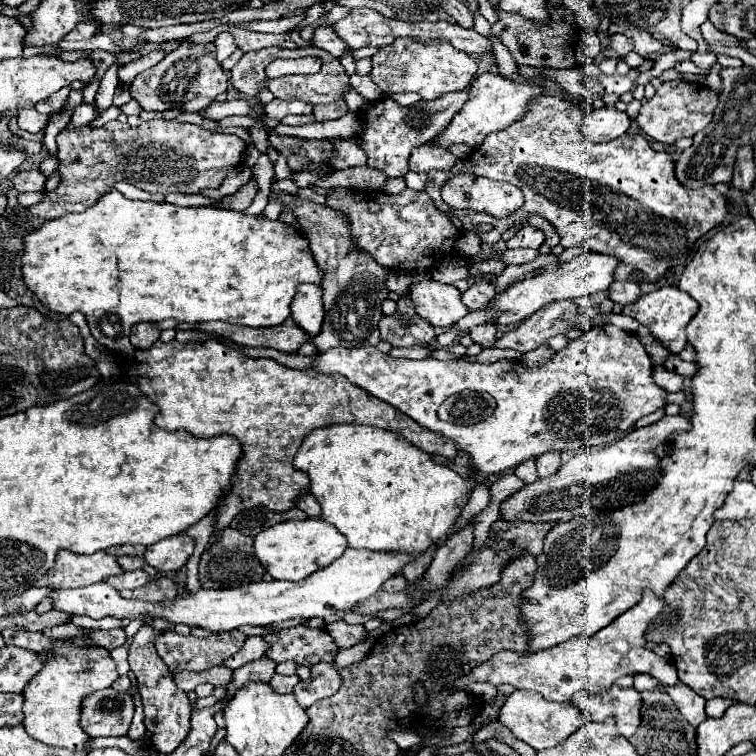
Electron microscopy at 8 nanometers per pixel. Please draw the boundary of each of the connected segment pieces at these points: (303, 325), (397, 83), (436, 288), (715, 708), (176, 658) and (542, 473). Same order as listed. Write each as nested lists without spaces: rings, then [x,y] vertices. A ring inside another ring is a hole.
[[[300,285],[298,293],[292,299],[292,319],[304,333],[312,339],[320,333],[324,307],[322,307],[322,289],[318,285]]]
[[[400,37],[392,45],[382,47],[372,57],[370,77],[384,93],[414,91],[414,93],[420,93],[422,99],[436,99],[442,93],[460,91],[466,85],[470,85],[476,69],[478,69],[476,61],[468,53],[454,49],[448,41],[436,39],[436,41],[418,43],[414,39]]]
[[[420,281],[410,287],[408,295],[414,303],[416,313],[434,327],[448,329],[470,313],[468,307],[460,301],[460,291],[454,285]]]
[[[716,697],[712,701],[706,703],[706,713],[708,717],[722,717],[722,713],[728,709],[728,705],[734,703],[734,701],[726,701],[724,697]]]
[[[164,631],[158,635],[158,641],[156,641],[156,651],[158,655],[162,657],[162,661],[168,665],[168,669],[174,673],[174,671],[206,671],[214,665],[222,665],[228,657],[232,657],[244,643],[246,635],[242,635],[240,631],[230,631],[230,633],[214,633],[210,637],[194,637],[194,635],[180,635],[176,631]]]
[[[548,453],[536,459],[536,469],[538,469],[538,479],[548,477],[550,473],[556,473],[560,467],[560,455],[558,453]]]

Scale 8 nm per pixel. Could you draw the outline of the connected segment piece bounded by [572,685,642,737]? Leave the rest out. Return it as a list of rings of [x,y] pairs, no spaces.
[[[612,685],[606,693],[598,693],[594,697],[574,695],[572,703],[578,705],[588,721],[604,721],[606,717],[614,715],[618,731],[624,737],[630,737],[642,721],[642,697],[634,687]]]

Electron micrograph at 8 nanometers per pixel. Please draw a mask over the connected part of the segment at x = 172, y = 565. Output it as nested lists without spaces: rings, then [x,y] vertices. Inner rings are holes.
[[[182,533],[178,537],[166,537],[146,547],[144,561],[158,573],[172,573],[186,565],[192,551],[194,551],[194,539]]]

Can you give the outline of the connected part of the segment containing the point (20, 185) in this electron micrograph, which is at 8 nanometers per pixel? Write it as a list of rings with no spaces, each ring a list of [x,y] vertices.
[[[20,171],[20,175],[16,175],[12,179],[12,187],[18,193],[44,191],[44,181],[46,181],[46,177],[40,171]]]

